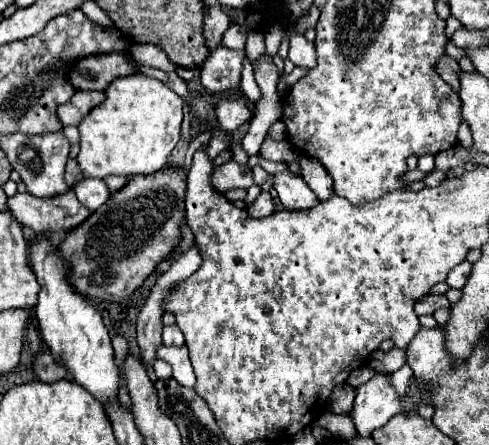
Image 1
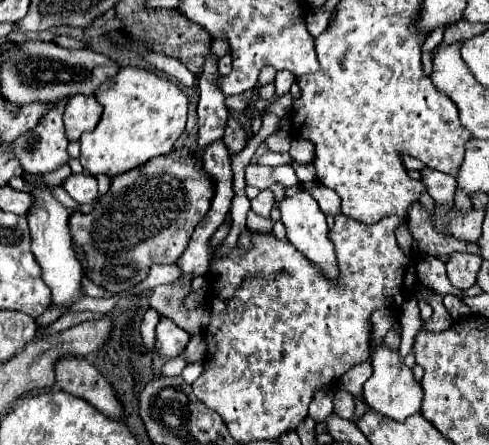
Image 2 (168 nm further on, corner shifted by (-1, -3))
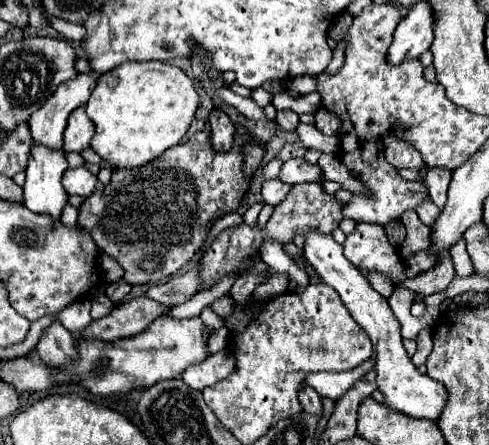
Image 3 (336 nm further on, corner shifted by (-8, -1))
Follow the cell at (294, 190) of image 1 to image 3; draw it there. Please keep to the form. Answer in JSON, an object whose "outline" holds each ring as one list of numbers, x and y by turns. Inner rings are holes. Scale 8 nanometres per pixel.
{"outline":[[310,229,304,233,304,255,308,263,314,267,318,277,336,289,336,293,342,297,346,309,356,319,356,323,368,333,374,353,376,353,376,385,384,395,384,405,388,405,396,413,404,413,408,417,424,417,424,419,438,419,444,403,446,403,446,389,442,383,434,381,432,377,418,371,418,367,408,357,402,335,400,335,400,323,394,317,388,301,370,287,368,279,344,257,342,245,332,239,332,235,322,233,320,229]]}

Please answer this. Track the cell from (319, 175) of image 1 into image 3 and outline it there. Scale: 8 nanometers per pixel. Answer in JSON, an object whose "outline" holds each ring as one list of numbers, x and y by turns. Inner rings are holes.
{"outline":[[300,123,296,133,298,133,298,137,306,149,316,149,320,153,332,153,332,155,336,155,340,149,340,141,336,135,328,137,322,131,318,131,314,125]]}

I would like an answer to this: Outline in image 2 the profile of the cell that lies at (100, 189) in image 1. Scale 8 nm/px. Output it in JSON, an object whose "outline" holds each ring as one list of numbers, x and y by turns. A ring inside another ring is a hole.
{"outline":[[71,173,63,185,61,185,79,205,85,205,85,203,91,203,99,193,97,193,97,181,93,175,89,173]]}

